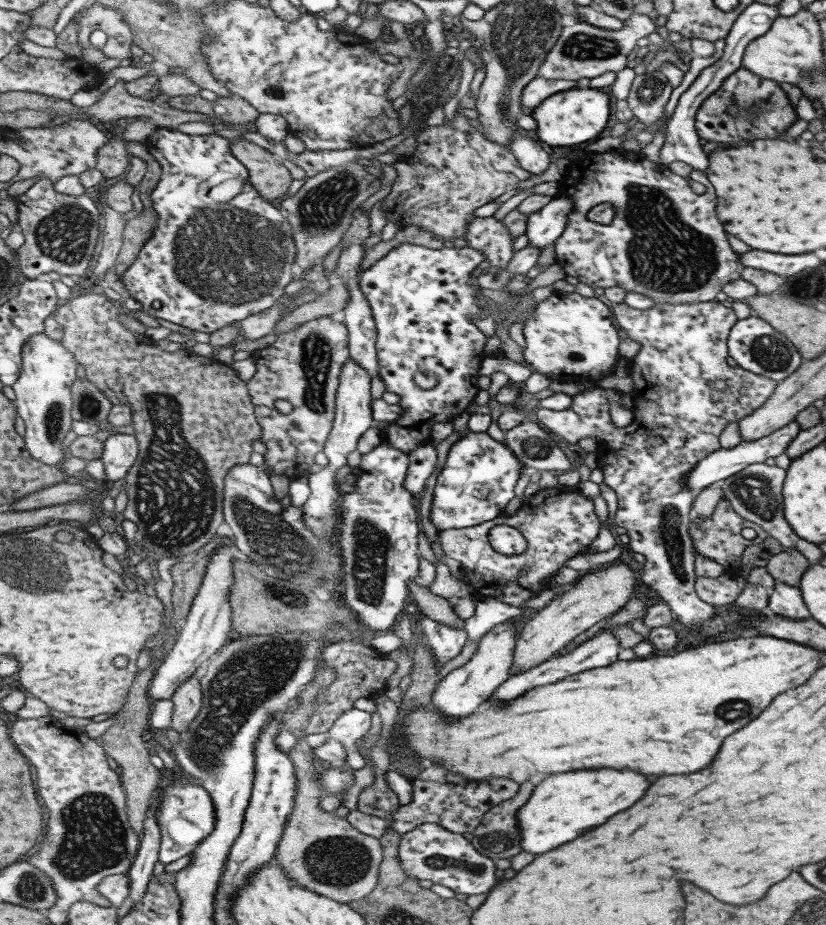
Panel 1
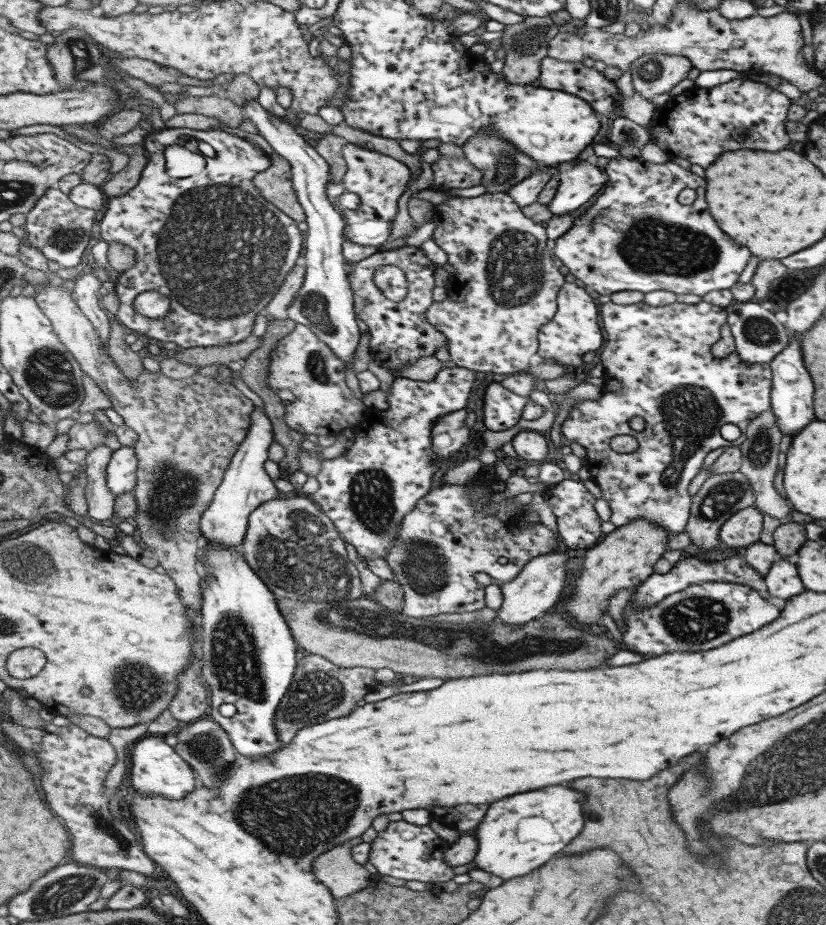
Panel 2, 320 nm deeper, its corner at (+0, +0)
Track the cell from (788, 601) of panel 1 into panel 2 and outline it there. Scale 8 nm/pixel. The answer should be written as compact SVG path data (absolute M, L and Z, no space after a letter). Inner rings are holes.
M777 554L763 577L766 591L777 598L787 600L805 590L792 559Z

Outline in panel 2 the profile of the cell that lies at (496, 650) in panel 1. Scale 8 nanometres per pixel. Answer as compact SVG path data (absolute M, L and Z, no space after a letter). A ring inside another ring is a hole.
M559 546L555 551L530 558L513 580L498 582L493 579L493 584L498 586L502 594L502 603L496 610L496 618L505 624L520 625L545 613L557 602L561 588L569 583L566 560L565 550Z

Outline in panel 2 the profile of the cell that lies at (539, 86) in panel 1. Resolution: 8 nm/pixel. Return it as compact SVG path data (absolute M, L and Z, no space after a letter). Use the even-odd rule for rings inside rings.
M545 55L540 60L539 74L535 84L547 90L560 90L567 94L573 94L577 98L583 98L594 112L605 114L605 116L608 114L611 118L611 110L617 109L622 104L623 97L615 87L615 82L605 78L602 72L593 67L585 67L581 62L555 60Z

